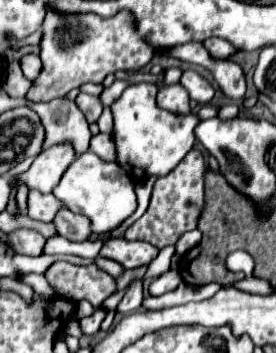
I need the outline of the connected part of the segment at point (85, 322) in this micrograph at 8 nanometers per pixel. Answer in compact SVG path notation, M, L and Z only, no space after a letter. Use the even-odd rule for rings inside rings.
M98 308L92 316L88 316L88 318L82 318L80 320L80 330L82 330L82 334L86 334L86 336L92 336L92 334L96 334L98 330L100 330L100 322L104 320L104 310L102 308Z

